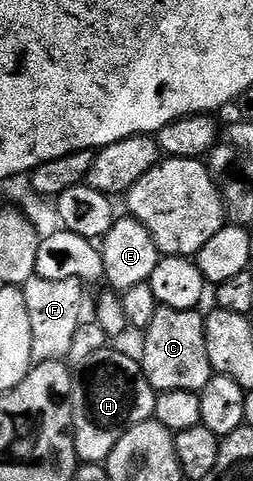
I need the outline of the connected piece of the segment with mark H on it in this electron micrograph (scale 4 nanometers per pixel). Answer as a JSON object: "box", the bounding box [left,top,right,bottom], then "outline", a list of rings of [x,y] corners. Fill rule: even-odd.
{"box":[73,349,157,464],"outline":[[[104,349],[94,355],[93,362],[86,368],[87,376],[81,379],[81,399],[83,395],[83,407],[78,412],[73,424],[75,436],[75,451],[84,464],[102,464],[111,456],[111,450],[133,429],[133,425],[152,422],[157,402],[157,392],[151,387],[146,375],[143,372],[143,364],[138,358],[126,355],[123,351],[111,351]]]}

